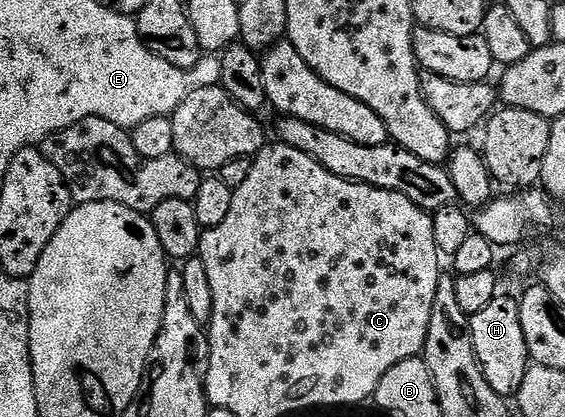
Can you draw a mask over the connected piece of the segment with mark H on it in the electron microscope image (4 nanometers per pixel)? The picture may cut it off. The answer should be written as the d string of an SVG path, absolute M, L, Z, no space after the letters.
M514 296L495 297L489 307L484 307L483 310L477 311L477 315L469 318L469 328L471 346L485 375L485 383L489 383L489 387L493 387L493 391L497 391L497 395L504 399L514 398L525 380L525 371L533 364L529 347L525 343L525 331L521 331L518 300Z

